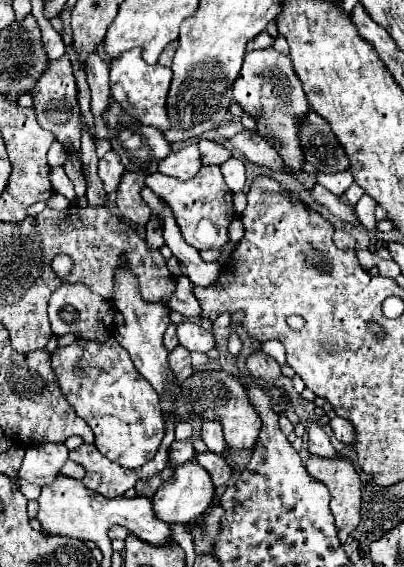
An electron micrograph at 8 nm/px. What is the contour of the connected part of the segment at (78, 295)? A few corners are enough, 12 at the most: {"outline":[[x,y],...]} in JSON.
{"outline":[[63,283],[49,299],[53,335],[103,341],[115,305]]}

